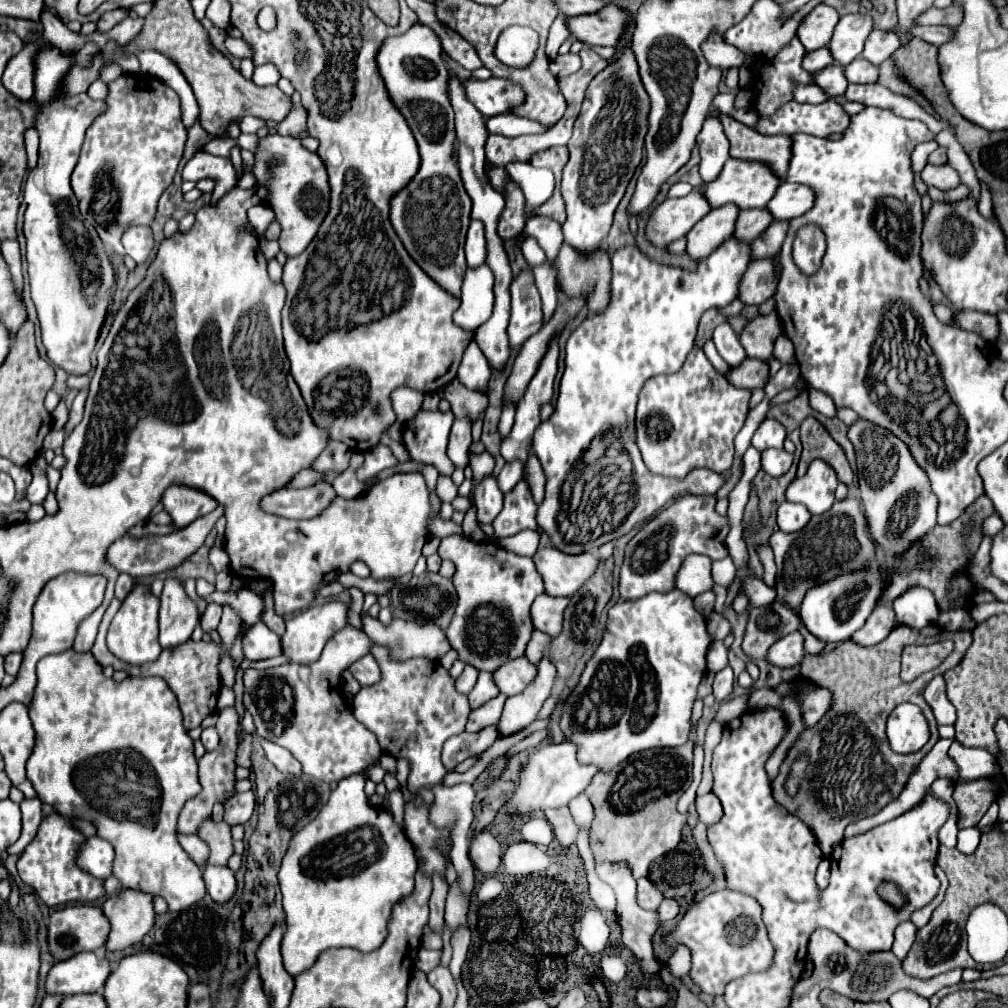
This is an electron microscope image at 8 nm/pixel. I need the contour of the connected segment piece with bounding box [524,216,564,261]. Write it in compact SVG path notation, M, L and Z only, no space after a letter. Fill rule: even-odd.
M532 218L524 228L524 232L532 238L547 238L547 246L552 245L553 249L547 251L547 259L549 261L554 260L559 253L560 246L562 246L562 230L560 230L560 224L556 224L554 220L548 220L548 218Z

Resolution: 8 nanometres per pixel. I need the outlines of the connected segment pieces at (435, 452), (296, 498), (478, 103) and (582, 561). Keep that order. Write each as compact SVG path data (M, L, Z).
M452 410L448 412L424 412L404 426L404 446L412 460L432 464L440 474L452 474L452 462L446 456L448 436L454 422Z
M316 484L310 488L298 488L298 490L280 490L278 494L270 494L262 500L262 508L266 512L284 516L284 518L316 518L320 516L336 498L332 484Z
M502 78L490 80L464 80L466 98L476 106L482 116L496 116L508 112L512 106L522 104L524 92L518 84Z
M542 548L534 554L538 572L544 578L546 594L574 596L596 572L598 560L592 554L570 556L556 548Z

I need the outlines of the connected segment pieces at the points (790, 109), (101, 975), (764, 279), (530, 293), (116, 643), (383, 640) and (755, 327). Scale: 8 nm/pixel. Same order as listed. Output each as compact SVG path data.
M792 100L792 104L780 108L776 116L760 120L756 130L766 136L806 133L828 138L834 132L844 132L848 126L850 126L850 114L836 100L828 100L816 106Z
M94 952L76 954L64 962L56 962L48 974L48 994L92 994L102 992L112 972L110 960Z
M760 258L752 260L752 266L748 266L748 272L744 274L744 280L740 284L740 300L744 304L760 306L768 298L772 298L778 290L778 266L772 258Z
M522 270L512 282L512 318L508 324L508 338L514 350L522 348L526 338L536 334L544 324L542 300L530 270Z
M138 584L122 602L122 608L114 616L108 630L108 648L110 652L126 664L140 666L148 662L156 662L162 648L158 644L158 608L160 600L150 592L148 586Z
M364 614L362 618L364 630L376 644L384 644L390 648L394 660L406 658L428 658L440 660L450 648L442 628L436 624L414 624L400 618L394 618L390 626L384 626L380 620Z
M771 312L768 316L756 316L746 322L740 332L740 344L748 356L768 358L772 356L772 346L778 334L782 334L782 324L777 312Z

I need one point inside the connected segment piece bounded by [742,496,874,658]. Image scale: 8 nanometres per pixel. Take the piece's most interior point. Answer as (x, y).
(836, 542)

